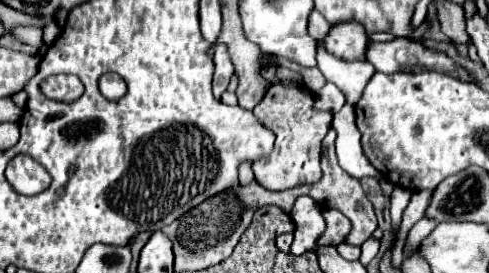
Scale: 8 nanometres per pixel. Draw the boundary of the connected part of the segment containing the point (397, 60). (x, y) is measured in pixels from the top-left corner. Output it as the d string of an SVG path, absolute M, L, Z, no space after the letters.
M393 39L385 43L373 43L369 41L365 57L375 65L381 73L395 73L405 67L411 67L415 63L421 63L429 69L435 69L439 73L453 73L461 81L473 81L465 69L457 67L445 53L431 51L425 45L411 41L411 39Z

